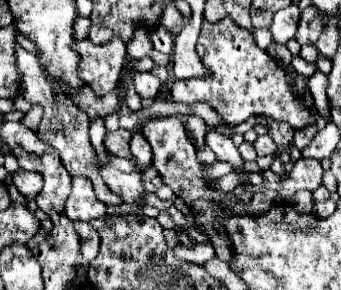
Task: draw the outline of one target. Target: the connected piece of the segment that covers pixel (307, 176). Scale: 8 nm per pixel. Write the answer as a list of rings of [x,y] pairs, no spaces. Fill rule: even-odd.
[[[299,159],[299,161],[295,161],[295,167],[291,169],[289,177],[285,181],[281,181],[281,187],[277,193],[283,201],[291,201],[291,197],[297,191],[301,191],[301,189],[315,191],[321,183],[323,183],[321,163],[317,159]]]

